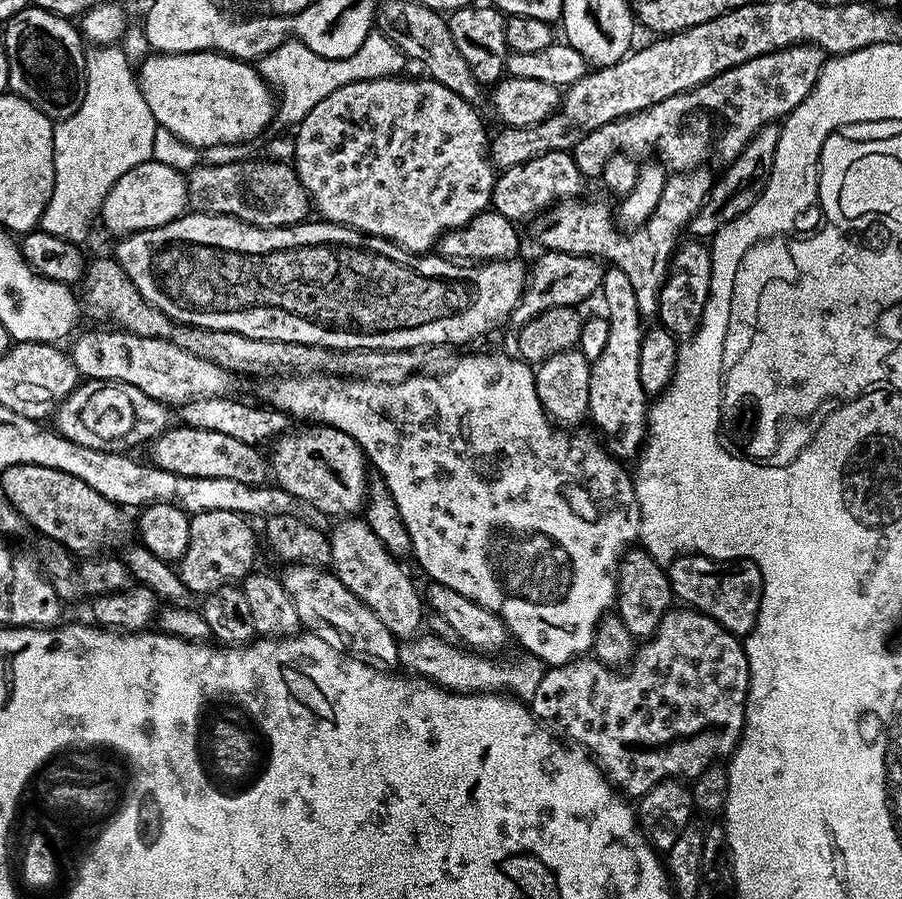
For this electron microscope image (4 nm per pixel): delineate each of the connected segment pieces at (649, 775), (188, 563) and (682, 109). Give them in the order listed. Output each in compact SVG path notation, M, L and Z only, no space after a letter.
M673 606L668 609L662 622L658 622L658 630L654 630L654 634L635 649L626 670L608 668L602 661L588 654L565 664L553 664L545 667L542 682L538 682L538 690L534 690L534 698L530 702L530 711L537 721L543 722L553 733L559 734L565 741L571 742L589 753L592 759L604 769L613 785L628 798L645 796L654 785L663 780L694 778L698 774L702 774L702 770L706 770L711 764L731 757L732 753L736 751L736 745L739 744L741 736L744 735L744 710L747 707L748 655L744 653L741 637L726 630L718 622L714 622L714 618L702 614L696 608L687 606Z
M206 510L205 512L195 513L190 519L190 542L186 546L186 554L182 554L182 558L178 561L178 571L182 582L187 586L189 592L193 594L207 594L212 591L217 591L220 587L226 587L228 584L235 585L237 582L243 581L244 577L249 572L253 571L254 565L252 564L256 560L256 536L258 540L258 532L251 528L249 521L245 517L240 516L236 512L230 510Z
M813 43L794 44L750 58L705 84L650 106L647 111L621 116L590 130L571 149L572 157L585 178L600 178L607 160L616 153L628 153L633 158L648 158L655 154L672 172L699 169L703 165L700 163L711 154L716 136L723 134L724 123L728 123L729 153L735 154L742 151L746 142L764 125L793 112L812 92L825 59L826 53Z

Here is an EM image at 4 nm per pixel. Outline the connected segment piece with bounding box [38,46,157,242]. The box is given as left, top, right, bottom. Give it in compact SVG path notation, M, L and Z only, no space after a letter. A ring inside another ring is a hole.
M96 46L87 53L86 56L86 86L84 87L84 97L82 98L82 106L74 114L70 114L70 118L59 121L55 125L53 134L53 152L54 152L54 186L53 194L49 199L45 212L41 214L38 225L39 231L49 232L55 236L61 236L64 240L73 242L83 241L84 231L92 224L92 219L97 219L101 206L104 204L106 194L110 190L110 186L114 186L114 182L118 182L118 178L122 178L122 174L126 174L126 170L134 170L134 166L142 166L142 162L152 159L152 151L154 150L154 134L157 127L154 114L150 114L150 106L146 106L146 98L142 98L142 90L138 83L137 77L134 75L133 65L128 64L126 54L120 46Z

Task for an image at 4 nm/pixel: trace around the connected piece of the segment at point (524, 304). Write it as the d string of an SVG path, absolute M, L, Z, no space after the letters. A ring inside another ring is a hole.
M545 251L544 256L536 260L536 265L531 265L526 276L526 287L520 293L520 301L513 309L510 320L513 325L519 326L530 322L542 310L550 310L554 306L570 306L576 308L583 300L595 297L602 286L605 265L595 256L579 256L569 252Z

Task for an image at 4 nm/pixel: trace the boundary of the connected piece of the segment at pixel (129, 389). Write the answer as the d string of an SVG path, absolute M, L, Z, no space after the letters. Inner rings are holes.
M87 379L57 405L52 424L60 436L76 445L103 452L126 452L142 442L149 443L167 431L171 423L167 411L166 404L150 398L129 383Z

